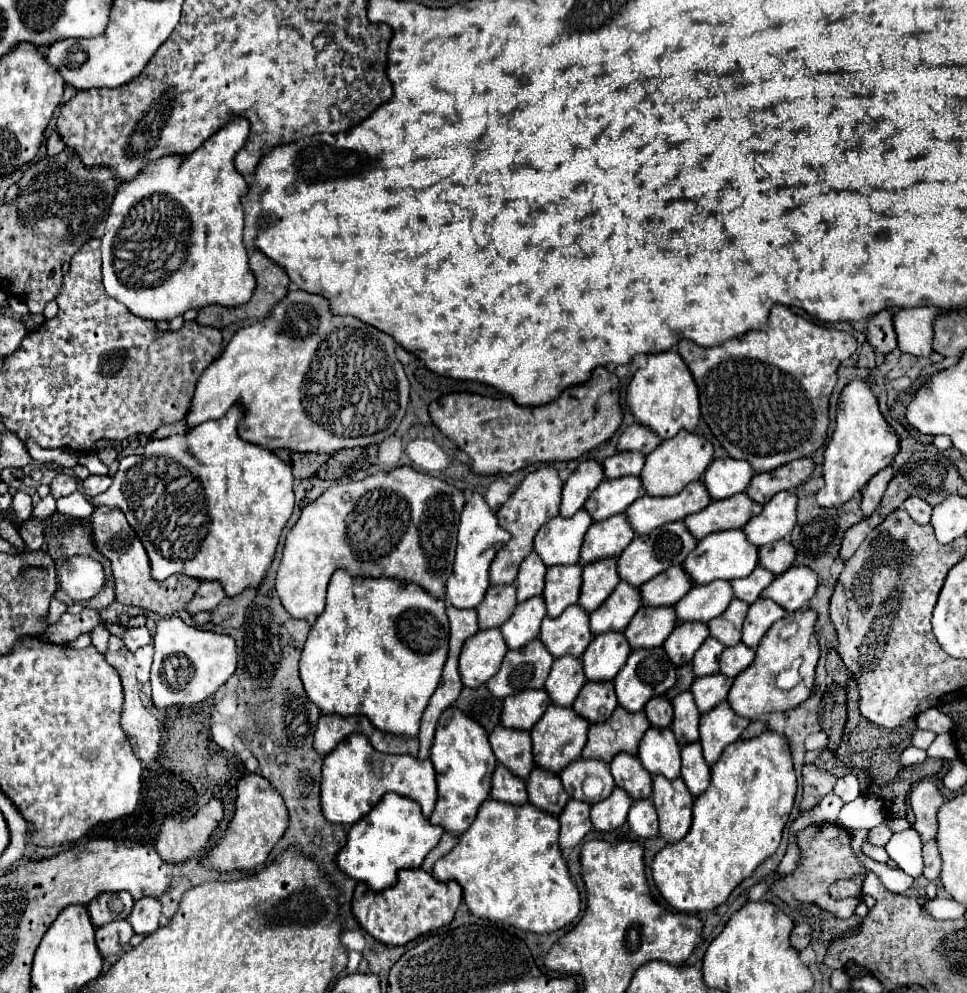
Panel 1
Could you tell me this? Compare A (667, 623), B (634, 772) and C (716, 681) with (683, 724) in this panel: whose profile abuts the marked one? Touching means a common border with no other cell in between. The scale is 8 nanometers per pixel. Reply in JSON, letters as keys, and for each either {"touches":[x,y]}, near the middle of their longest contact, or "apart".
{"A":"apart","B":"apart","C":{"touches":[694,702]}}

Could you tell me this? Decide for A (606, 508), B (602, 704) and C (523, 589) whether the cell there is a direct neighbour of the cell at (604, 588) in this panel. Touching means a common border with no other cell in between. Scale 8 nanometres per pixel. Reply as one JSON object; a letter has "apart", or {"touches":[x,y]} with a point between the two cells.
{"A":"apart","B":"apart","C":"apart"}

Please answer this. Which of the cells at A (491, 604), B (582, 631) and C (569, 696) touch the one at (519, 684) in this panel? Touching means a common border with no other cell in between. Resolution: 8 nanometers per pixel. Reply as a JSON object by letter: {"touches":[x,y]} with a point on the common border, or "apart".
{"A":"apart","B":{"touches":[546,648]},"C":{"touches":[548,674]}}

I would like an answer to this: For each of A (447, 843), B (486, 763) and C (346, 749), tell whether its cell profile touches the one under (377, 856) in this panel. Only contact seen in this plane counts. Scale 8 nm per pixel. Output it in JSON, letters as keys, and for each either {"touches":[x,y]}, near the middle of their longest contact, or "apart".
{"A":{"touches":[432,849]},"B":{"touches":[435,825]},"C":{"touches":[399,796]}}

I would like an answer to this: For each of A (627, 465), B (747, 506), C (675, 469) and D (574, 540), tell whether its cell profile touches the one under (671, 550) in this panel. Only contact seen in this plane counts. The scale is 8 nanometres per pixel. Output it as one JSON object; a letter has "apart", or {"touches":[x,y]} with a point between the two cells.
{"A":"apart","B":{"touches":[689,531]},"C":"apart","D":"apart"}

